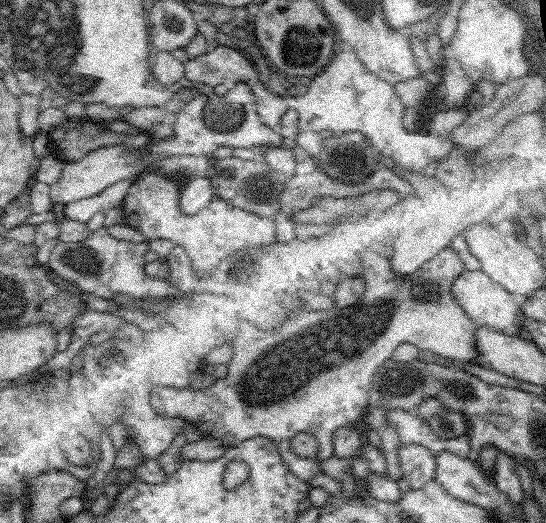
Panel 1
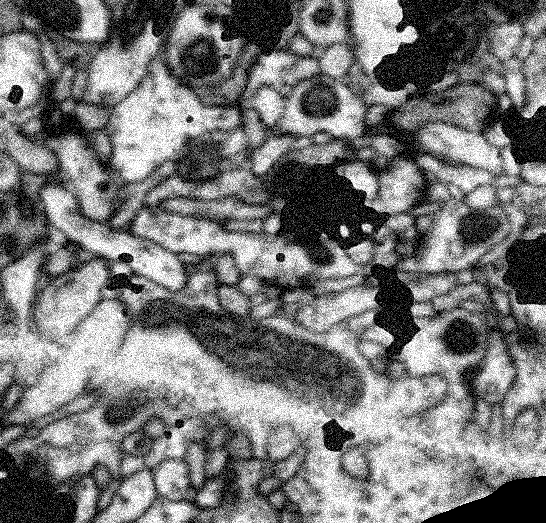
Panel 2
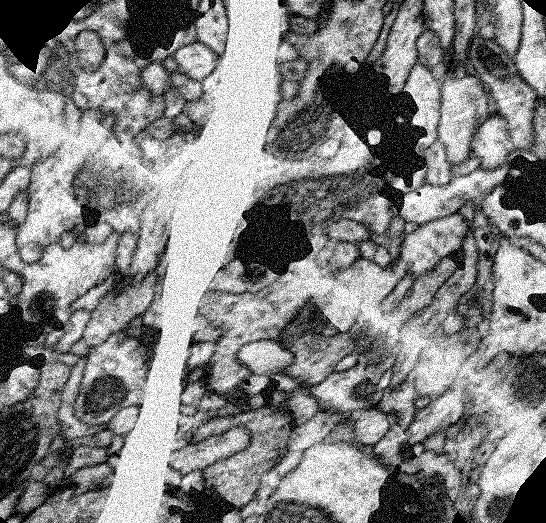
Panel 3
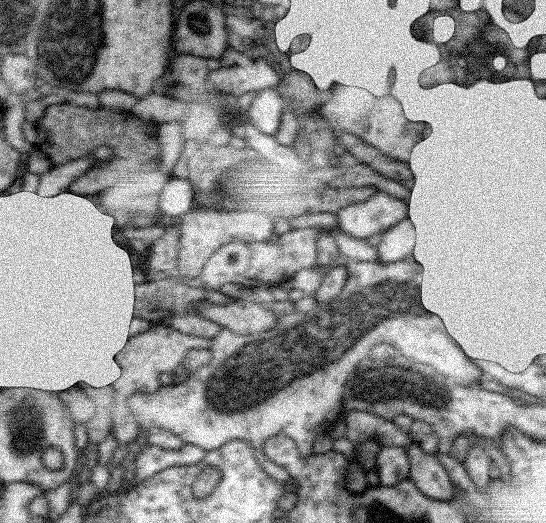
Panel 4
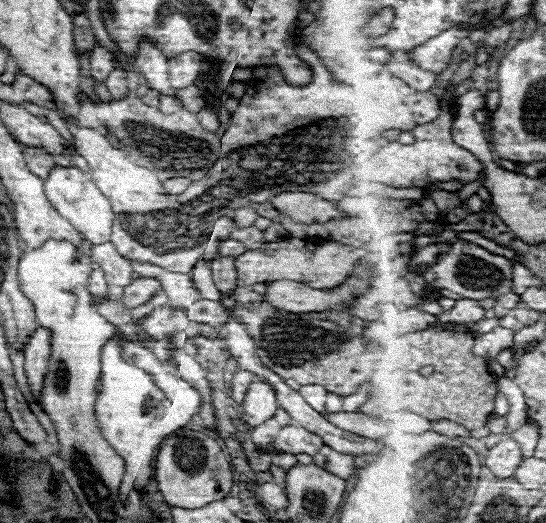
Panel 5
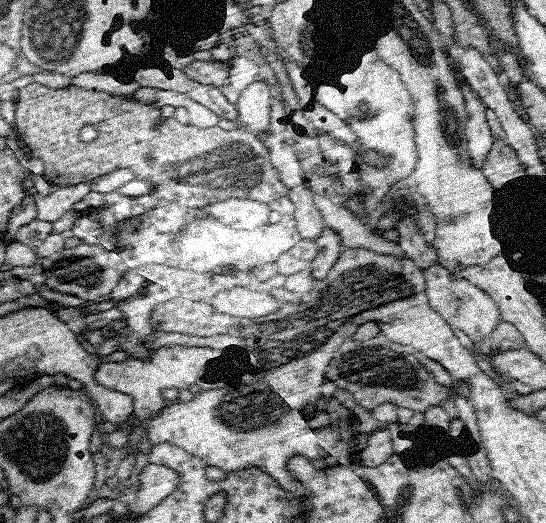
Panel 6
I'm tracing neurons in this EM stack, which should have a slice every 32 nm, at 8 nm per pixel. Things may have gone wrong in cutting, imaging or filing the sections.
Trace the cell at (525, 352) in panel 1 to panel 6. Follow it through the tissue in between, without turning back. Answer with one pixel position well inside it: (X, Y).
(523, 366)

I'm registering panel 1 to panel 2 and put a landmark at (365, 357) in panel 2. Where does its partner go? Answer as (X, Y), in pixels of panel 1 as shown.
(227, 362)

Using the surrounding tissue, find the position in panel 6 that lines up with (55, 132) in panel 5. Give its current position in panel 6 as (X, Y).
(494, 367)

